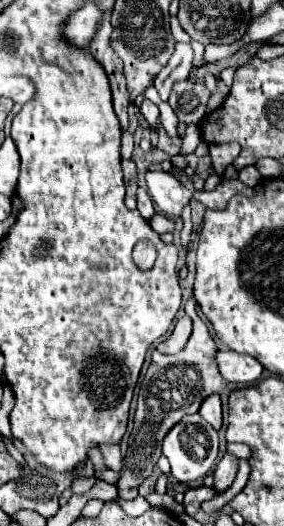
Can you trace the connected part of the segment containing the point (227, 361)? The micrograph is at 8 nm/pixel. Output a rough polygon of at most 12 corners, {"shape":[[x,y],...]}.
{"shape":[[236,351],[218,353],[222,377],[254,383],[264,371],[258,361]]}

